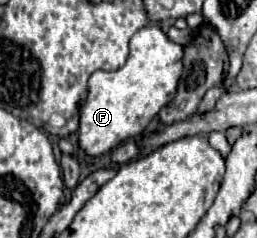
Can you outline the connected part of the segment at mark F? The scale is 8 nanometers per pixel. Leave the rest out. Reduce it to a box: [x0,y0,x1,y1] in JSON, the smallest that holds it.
[77,26,183,156]

